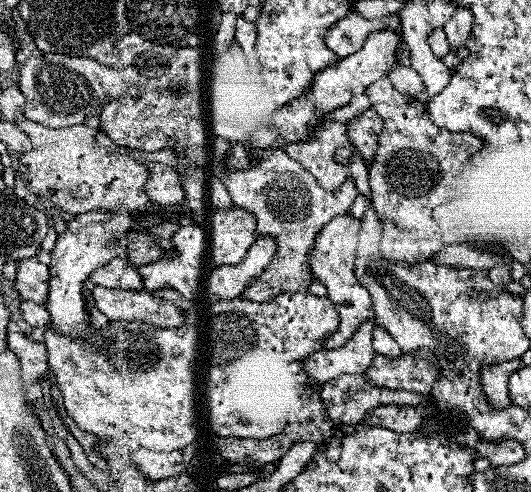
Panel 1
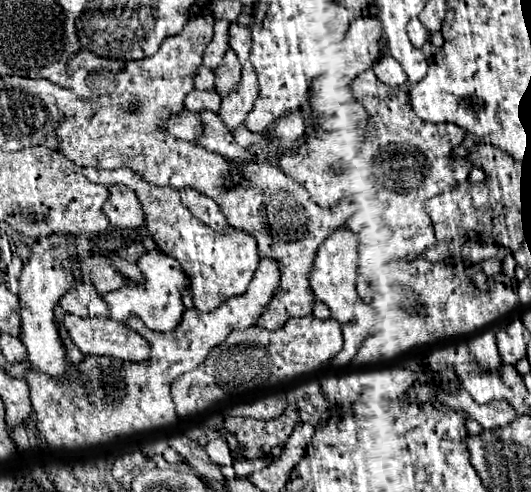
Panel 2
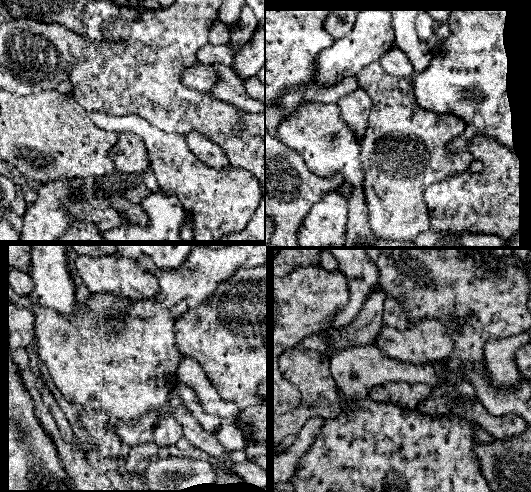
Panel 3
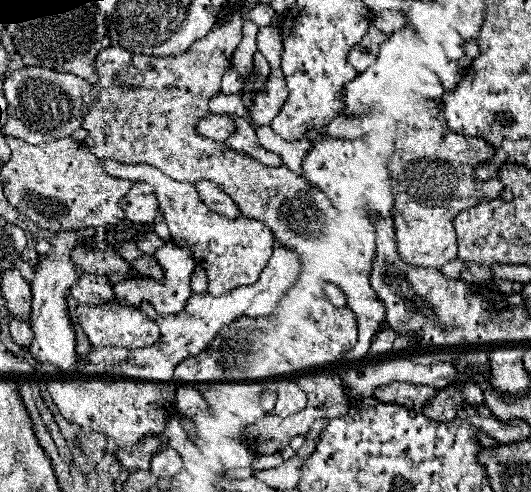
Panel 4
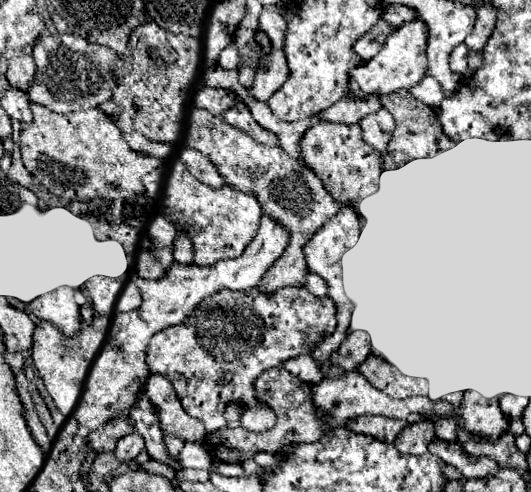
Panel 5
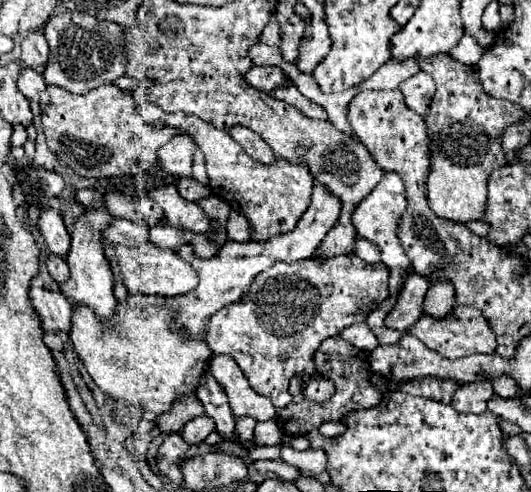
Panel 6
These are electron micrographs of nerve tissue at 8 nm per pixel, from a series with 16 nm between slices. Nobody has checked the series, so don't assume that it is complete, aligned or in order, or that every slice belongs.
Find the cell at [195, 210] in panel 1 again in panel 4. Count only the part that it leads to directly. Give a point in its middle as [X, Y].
[230, 251]

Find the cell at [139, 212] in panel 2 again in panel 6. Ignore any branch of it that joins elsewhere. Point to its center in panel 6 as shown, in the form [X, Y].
[177, 158]

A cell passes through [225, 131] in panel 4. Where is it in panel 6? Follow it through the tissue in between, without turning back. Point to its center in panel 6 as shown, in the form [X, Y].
[265, 78]

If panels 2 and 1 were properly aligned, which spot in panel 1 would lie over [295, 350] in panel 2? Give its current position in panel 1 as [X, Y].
[286, 324]

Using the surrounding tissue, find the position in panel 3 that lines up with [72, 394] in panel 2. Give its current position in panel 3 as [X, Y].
[77, 326]

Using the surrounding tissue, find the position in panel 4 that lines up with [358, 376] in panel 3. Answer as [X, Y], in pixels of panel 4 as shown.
[365, 375]

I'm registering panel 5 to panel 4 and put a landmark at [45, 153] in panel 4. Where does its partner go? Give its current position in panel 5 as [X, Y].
[68, 122]

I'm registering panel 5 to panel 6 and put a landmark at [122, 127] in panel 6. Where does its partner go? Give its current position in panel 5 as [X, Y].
[104, 152]

